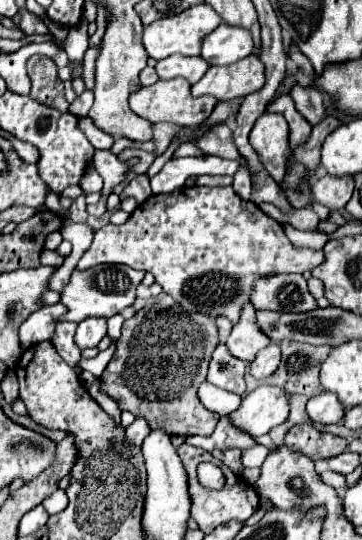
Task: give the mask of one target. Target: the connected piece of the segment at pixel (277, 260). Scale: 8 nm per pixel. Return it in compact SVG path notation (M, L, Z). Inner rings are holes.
M182 187L166 195L152 195L148 201L136 207L124 225L104 225L96 231L90 249L80 257L76 271L86 271L98 263L124 263L132 269L146 269L156 277L156 283L164 293L172 295L186 311L200 311L216 317L226 317L232 323L240 319L242 307L250 303L254 283L260 277L292 273L292 271L312 271L322 263L322 251L298 249L294 247L282 225L260 211L252 201L242 201L234 189L228 187Z

